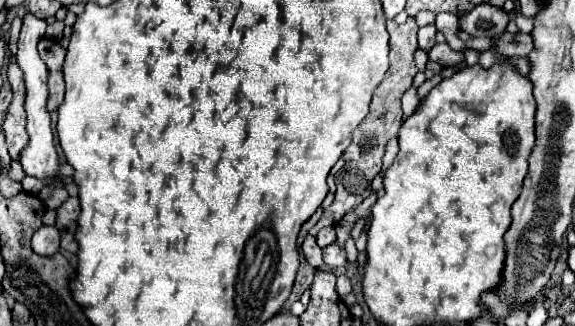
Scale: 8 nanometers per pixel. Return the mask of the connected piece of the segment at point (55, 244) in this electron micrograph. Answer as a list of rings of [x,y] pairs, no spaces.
[[[41,226],[33,238],[31,238],[31,246],[33,246],[33,252],[37,254],[43,254],[43,256],[51,256],[59,250],[59,230],[55,226]]]

